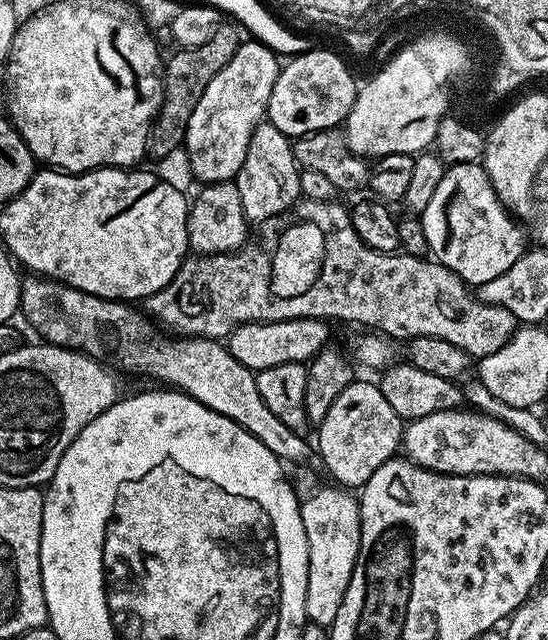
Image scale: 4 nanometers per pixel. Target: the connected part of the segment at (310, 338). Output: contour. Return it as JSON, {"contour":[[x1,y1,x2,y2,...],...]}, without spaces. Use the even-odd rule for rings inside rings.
{"contour":[[293,318,279,322,245,322,233,330,228,339,228,349,244,368,260,371,276,368,276,364,289,362,309,363,321,350,327,349,330,330,320,318]]}

